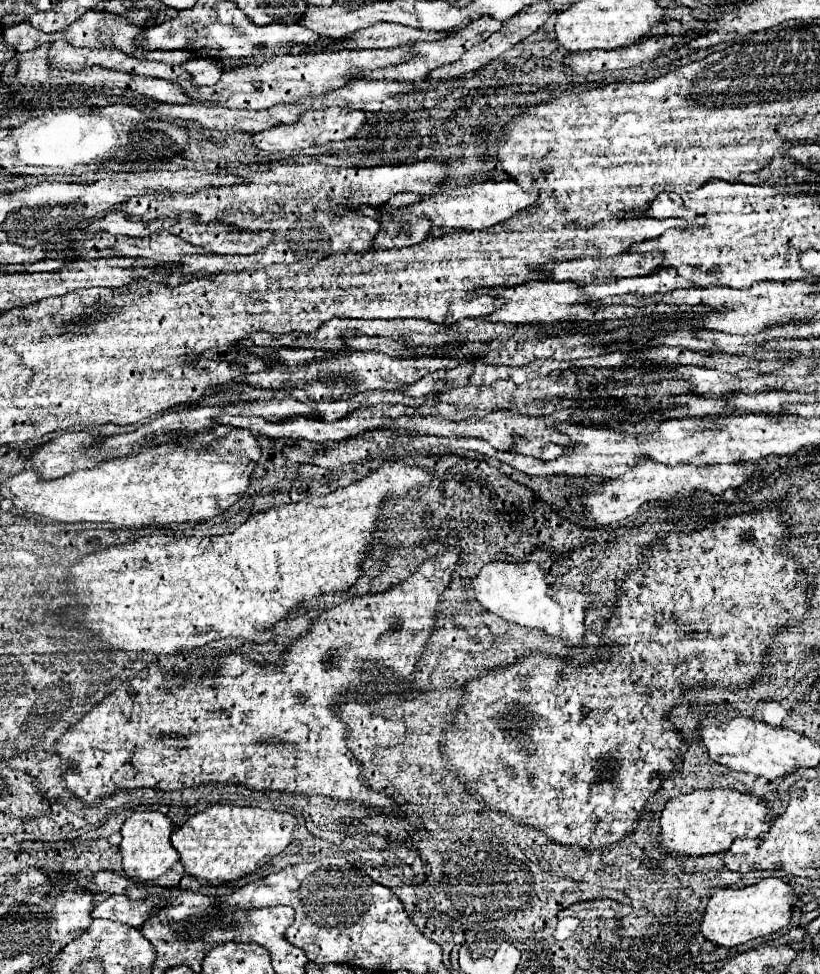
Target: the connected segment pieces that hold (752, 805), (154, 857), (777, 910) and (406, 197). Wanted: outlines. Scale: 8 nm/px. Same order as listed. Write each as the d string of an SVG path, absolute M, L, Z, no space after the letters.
M711 789L711 791L693 791L689 795L679 795L667 801L661 813L661 831L657 841L669 853L679 855L711 855L721 853L731 847L739 837L755 839L769 831L765 817L771 811L765 807L763 799L745 795L733 789Z
M137 811L133 813L121 827L123 841L119 845L121 857L123 857L123 871L133 883L147 883L161 877L165 871L173 867L173 863L179 861L177 851L171 845L171 829L173 823L167 815L157 811Z
M761 879L743 889L717 889L707 903L701 921L701 933L707 941L719 947L735 947L755 937L763 937L787 927L797 895L791 885L781 879Z
M402 193L391 198L389 201L384 203L384 205L387 205L387 207L407 206L417 201L420 201L421 199L422 196L416 196L413 193Z

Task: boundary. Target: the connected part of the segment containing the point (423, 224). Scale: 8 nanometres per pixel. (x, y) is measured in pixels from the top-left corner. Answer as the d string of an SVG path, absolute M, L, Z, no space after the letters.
M399 209L389 223L381 223L379 233L375 235L375 249L393 249L409 247L421 243L431 229L431 221L425 217L411 215L407 209Z

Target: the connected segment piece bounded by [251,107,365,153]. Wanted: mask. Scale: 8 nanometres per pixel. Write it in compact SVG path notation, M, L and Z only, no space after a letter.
M313 109L301 113L301 117L293 125L275 125L273 129L265 129L261 133L251 133L251 139L257 149L267 151L267 153L277 153L277 151L297 151L305 149L311 145L319 145L319 141L343 141L349 139L357 133L357 129L365 123L365 113L363 111L353 111L353 109Z

